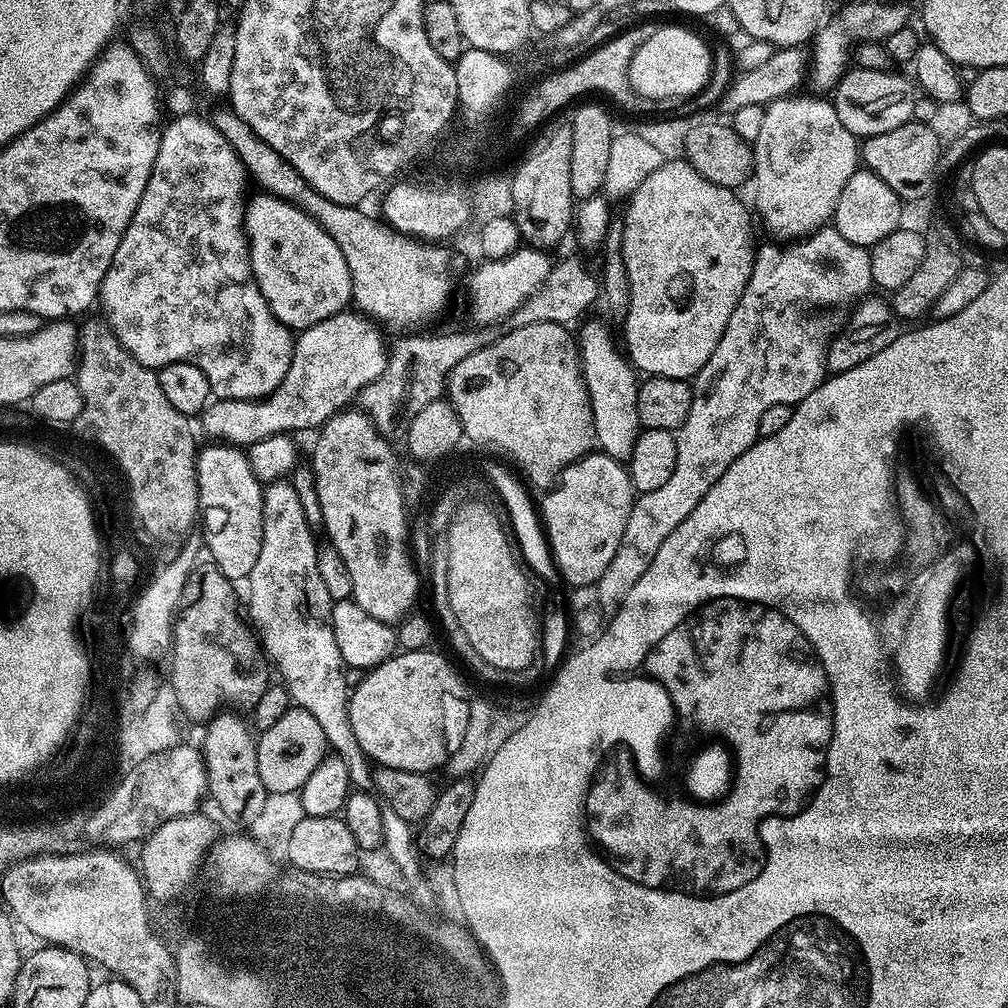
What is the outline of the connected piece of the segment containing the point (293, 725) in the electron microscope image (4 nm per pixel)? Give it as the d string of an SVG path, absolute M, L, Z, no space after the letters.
M292 706L270 730L259 733L256 740L256 757L258 758L258 775L262 777L262 786L268 793L299 792L300 787L314 774L318 762L329 755L326 734L322 734L322 726L306 710Z

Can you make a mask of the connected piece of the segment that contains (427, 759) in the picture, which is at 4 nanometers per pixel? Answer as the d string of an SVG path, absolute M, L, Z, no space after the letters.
M432 651L394 654L377 668L365 671L360 684L351 689L350 726L354 726L354 738L358 738L358 746L362 746L369 761L425 774L447 765L450 743L443 734L452 724L448 700L454 699L460 688L447 658Z

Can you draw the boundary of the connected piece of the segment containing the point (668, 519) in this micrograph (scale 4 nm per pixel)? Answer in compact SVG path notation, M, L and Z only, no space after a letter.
M835 227L819 228L807 238L789 246L769 243L761 248L759 245L746 290L738 306L734 306L734 314L730 314L730 322L726 322L726 330L718 346L714 346L710 362L706 362L706 366L702 366L702 370L691 381L690 414L676 432L678 462L674 466L674 474L670 474L670 479L659 490L639 493L633 499L620 549L595 583L605 614L615 614L619 610L626 594L634 590L634 582L638 582L638 578L646 574L646 566L654 562L658 546L662 546L662 542L666 542L666 538L670 538L670 534L682 526L694 506L706 498L706 490L710 490L710 486L714 486L714 482L718 482L718 478L730 470L734 458L742 458L742 454L746 454L746 450L756 443L760 436L758 421L762 419L762 410L770 410L770 406L779 404L801 404L818 385L824 383L826 349L834 336L832 328L841 329L857 301L871 293L868 291L873 291L869 249L854 242L846 242L846 238L842 238Z

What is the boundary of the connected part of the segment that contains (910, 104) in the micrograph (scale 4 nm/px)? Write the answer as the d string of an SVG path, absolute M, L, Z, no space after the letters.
M852 66L838 81L830 101L838 112L839 121L850 134L857 138L886 134L886 130L895 130L917 115L917 85L907 75L898 76L895 72L882 68L866 70Z

